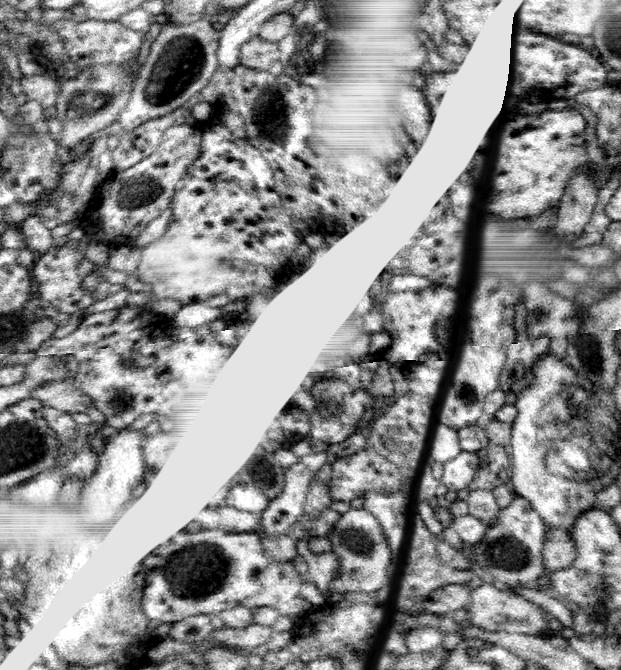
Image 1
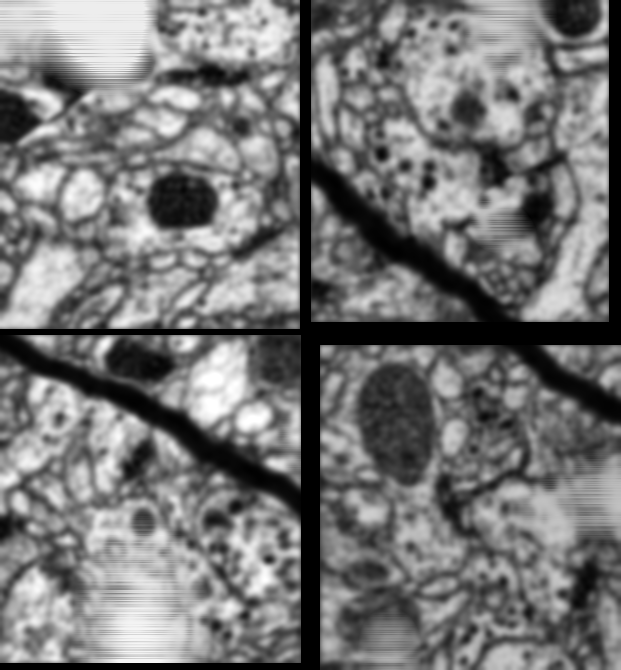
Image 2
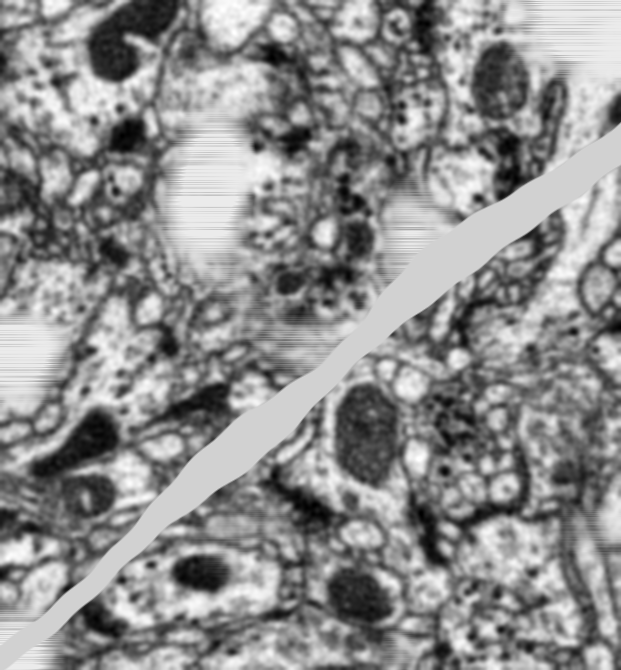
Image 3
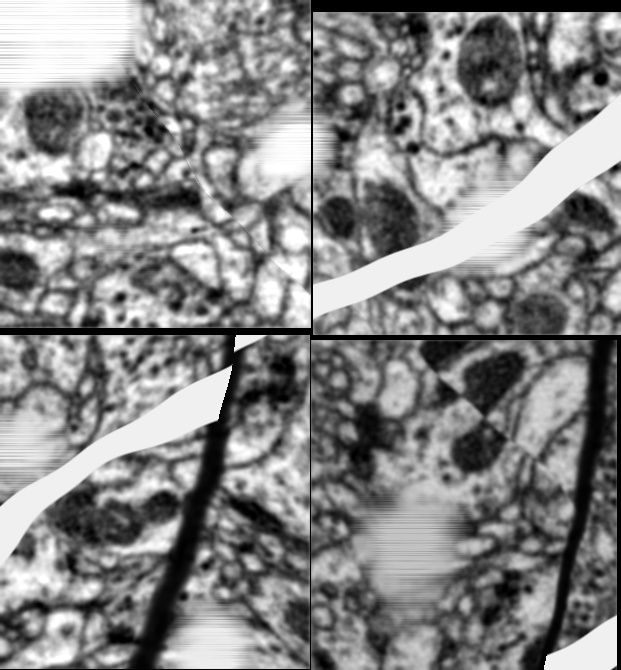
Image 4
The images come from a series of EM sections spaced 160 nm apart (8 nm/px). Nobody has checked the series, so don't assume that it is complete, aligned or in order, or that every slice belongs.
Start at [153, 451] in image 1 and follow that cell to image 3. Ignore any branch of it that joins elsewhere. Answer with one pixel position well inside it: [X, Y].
[168, 447]

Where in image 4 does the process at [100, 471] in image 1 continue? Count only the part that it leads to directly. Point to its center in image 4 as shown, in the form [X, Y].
[60, 646]

